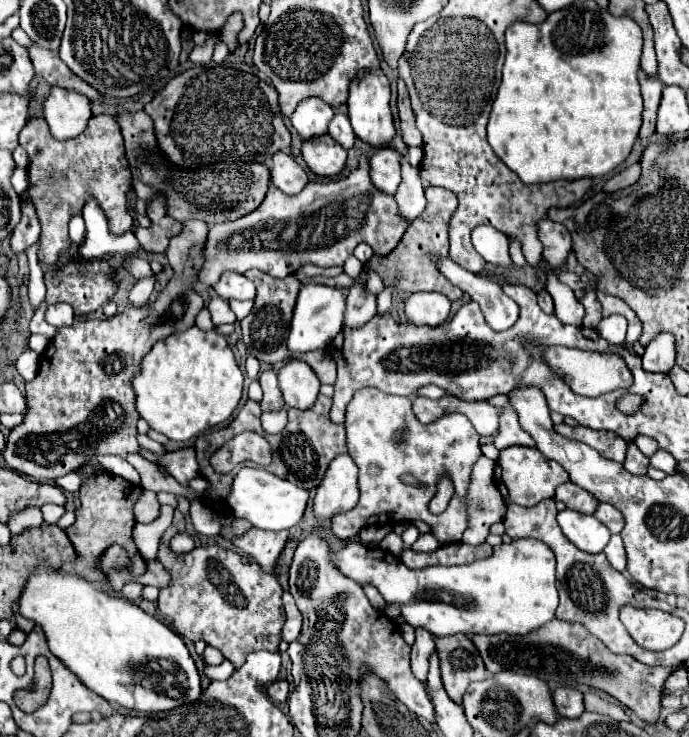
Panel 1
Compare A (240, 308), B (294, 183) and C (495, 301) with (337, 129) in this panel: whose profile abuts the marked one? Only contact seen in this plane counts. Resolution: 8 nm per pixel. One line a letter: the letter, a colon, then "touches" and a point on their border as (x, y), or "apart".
A: apart
B: apart
C: apart

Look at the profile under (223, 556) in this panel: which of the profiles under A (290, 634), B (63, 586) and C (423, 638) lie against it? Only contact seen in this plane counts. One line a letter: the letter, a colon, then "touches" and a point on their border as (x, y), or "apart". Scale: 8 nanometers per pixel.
A: touches (284, 614)
B: touches (175, 631)
C: apart

